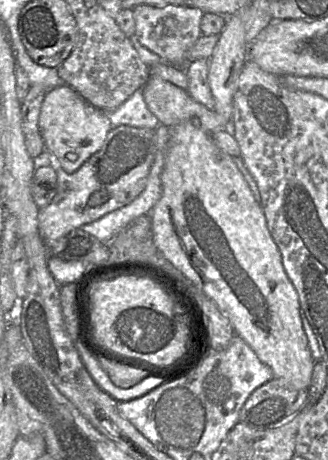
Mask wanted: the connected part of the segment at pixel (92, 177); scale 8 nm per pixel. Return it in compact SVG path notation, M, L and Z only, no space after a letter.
M129 125L112 128L102 147L72 174L64 171L56 156L45 148L41 154L33 159L34 168L51 166L55 170L57 173L57 193L49 205L38 211L38 229L42 239L44 241L59 239L76 228L94 222L102 216L128 205L144 190L154 158L154 129Z

